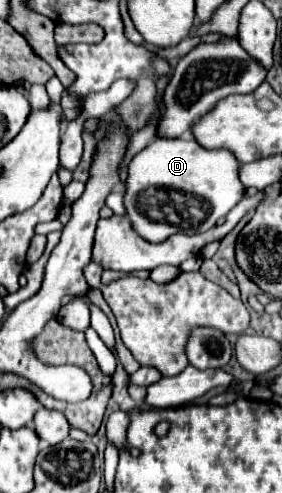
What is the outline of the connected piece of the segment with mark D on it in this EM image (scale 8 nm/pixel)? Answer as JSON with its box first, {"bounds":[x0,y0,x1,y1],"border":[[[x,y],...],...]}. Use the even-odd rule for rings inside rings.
{"bounds":[125,137,243,243],"border":[[[193,137],[155,139],[127,167],[125,215],[149,243],[161,243],[179,231],[207,231],[243,199],[237,169],[239,161],[227,149],[203,149]]]}

